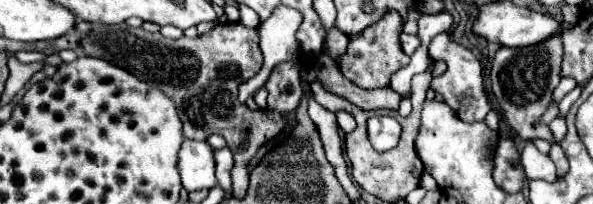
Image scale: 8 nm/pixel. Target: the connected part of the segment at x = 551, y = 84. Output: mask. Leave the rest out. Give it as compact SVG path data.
M560 35L550 37L544 45L528 45L528 49L504 49L494 57L490 81L492 91L504 109L504 117L508 119L510 127L524 139L544 139L554 143L554 135L546 123L542 123L542 115L546 113L552 101L552 89L560 83L560 61L562 61L562 41Z

